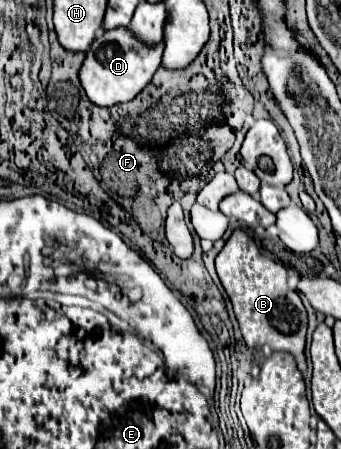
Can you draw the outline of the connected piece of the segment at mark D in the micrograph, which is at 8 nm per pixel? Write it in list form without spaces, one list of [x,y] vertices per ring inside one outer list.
[[[102,30],[100,34],[96,34],[80,68],[80,84],[88,100],[96,106],[114,106],[120,102],[130,102],[136,94],[140,94],[140,90],[152,80],[152,74],[160,68],[160,50],[164,50],[162,42],[158,46],[144,46],[142,42],[136,42],[136,38],[132,38],[130,30]]]

